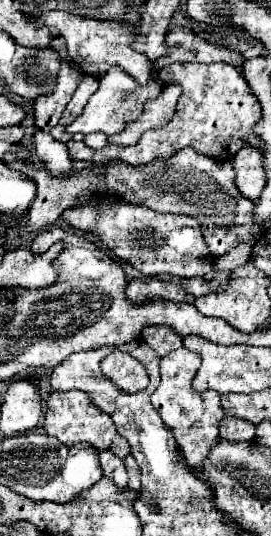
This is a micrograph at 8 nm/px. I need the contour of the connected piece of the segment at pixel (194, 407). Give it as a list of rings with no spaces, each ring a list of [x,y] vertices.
[[[182,349],[172,351],[170,355],[162,357],[162,361],[160,361],[162,381],[160,381],[160,387],[152,393],[152,405],[160,413],[162,421],[166,425],[170,425],[170,429],[174,431],[176,443],[180,445],[184,457],[188,459],[188,465],[192,467],[194,475],[198,475],[198,479],[204,481],[206,475],[198,467],[208,457],[210,447],[214,447],[220,439],[218,427],[224,417],[224,411],[220,405],[218,393],[214,393],[214,391],[198,393],[198,391],[190,389],[190,381],[196,375],[196,371],[198,371],[198,367],[186,367],[186,351],[182,351]]]

